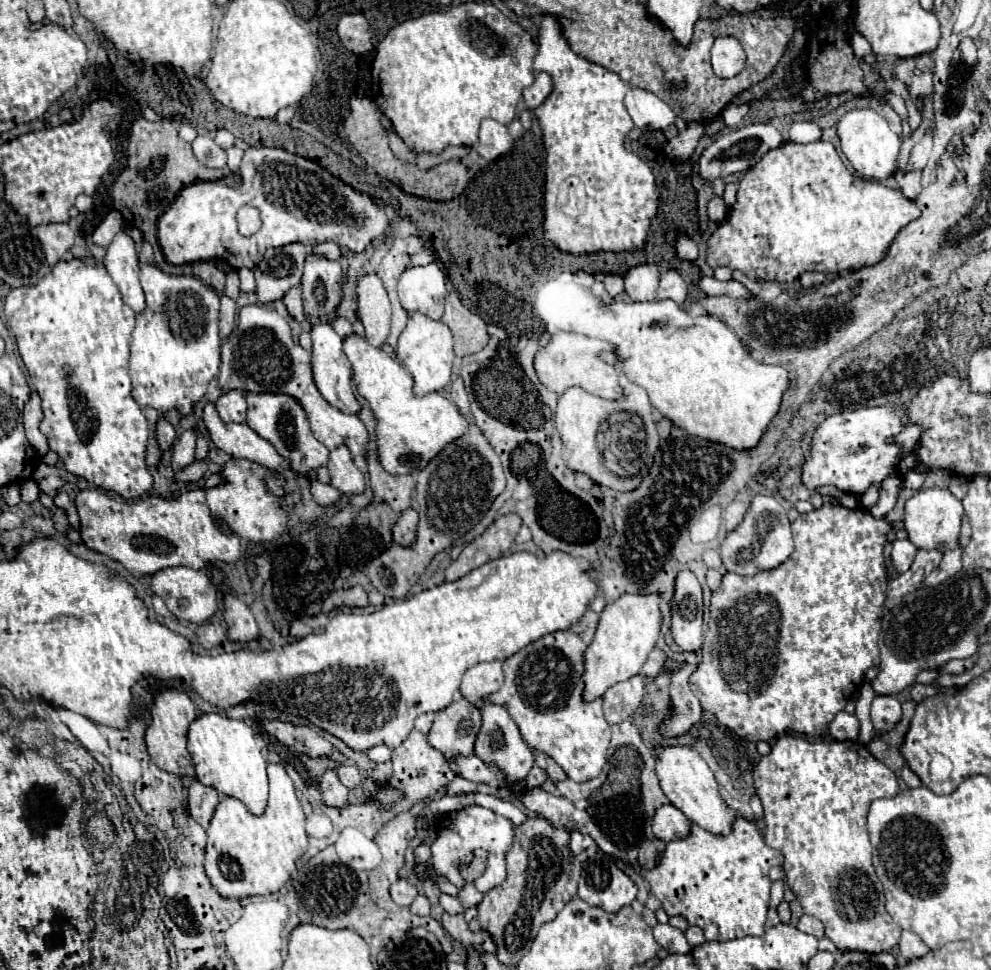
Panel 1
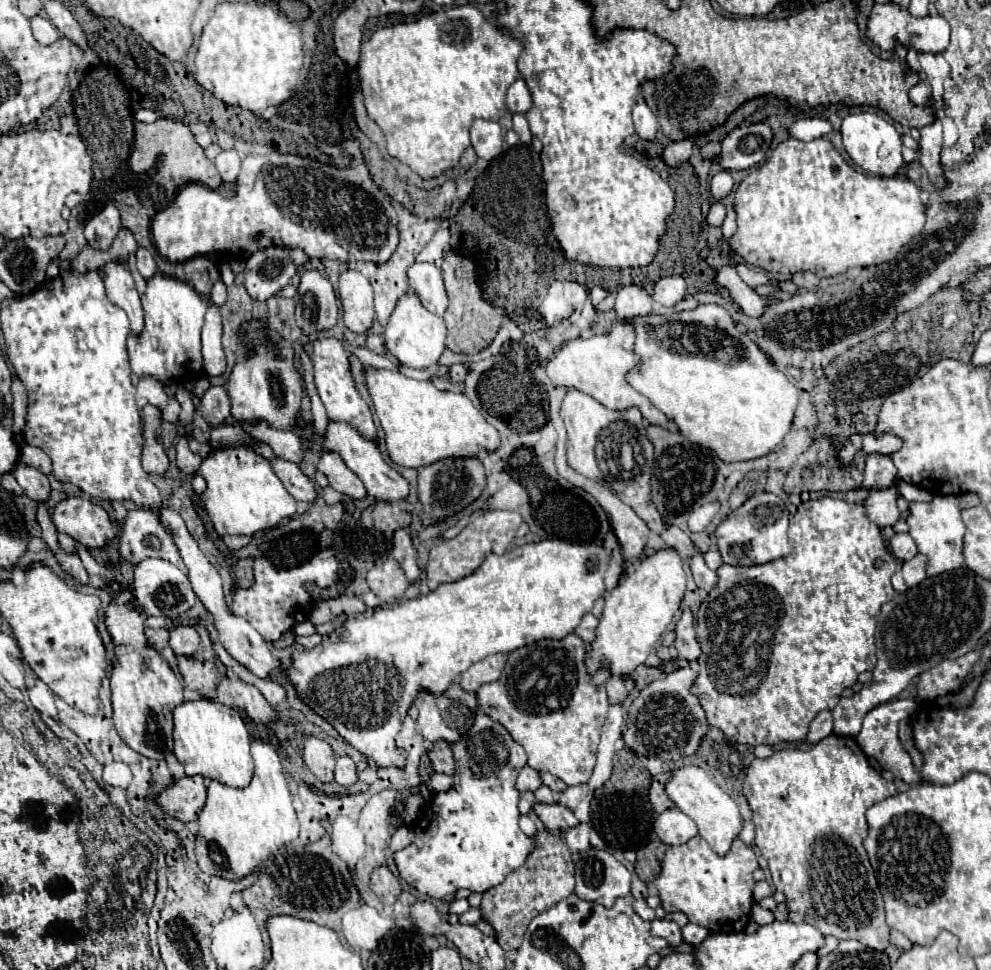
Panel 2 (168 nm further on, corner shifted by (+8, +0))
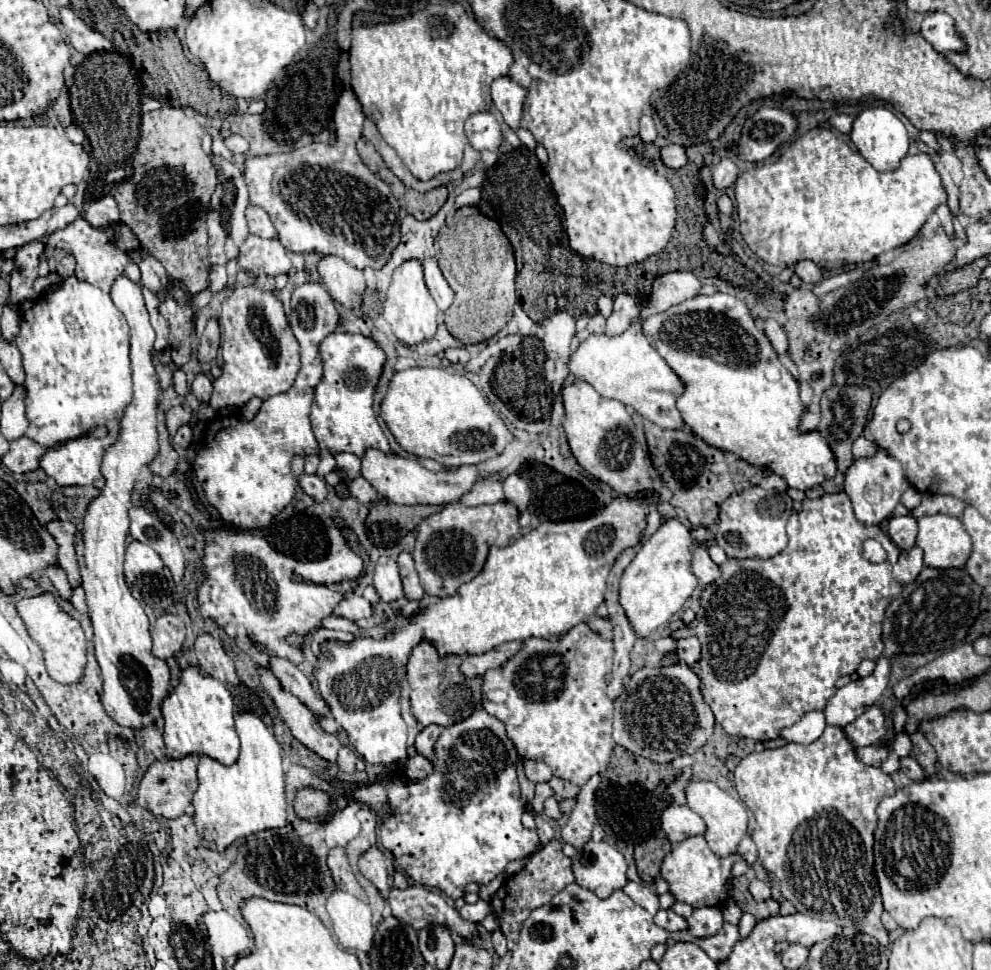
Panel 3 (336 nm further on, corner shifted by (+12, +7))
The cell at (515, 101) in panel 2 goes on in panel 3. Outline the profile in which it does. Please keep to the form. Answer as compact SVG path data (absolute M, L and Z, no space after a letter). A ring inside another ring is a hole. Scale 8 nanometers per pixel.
M502 76L496 82L492 82L492 102L502 112L506 124L512 130L520 128L524 98L526 98L526 90L514 84L508 76Z

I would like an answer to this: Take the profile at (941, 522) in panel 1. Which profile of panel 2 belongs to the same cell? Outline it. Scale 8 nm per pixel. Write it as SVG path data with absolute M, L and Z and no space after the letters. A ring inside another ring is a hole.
M934 495L932 501L912 501L908 507L910 515L906 517L906 523L910 527L910 537L916 541L918 551L928 557L928 569L926 573L930 577L958 569L964 563L962 557L962 537L964 537L964 523L960 519L960 497L958 495Z

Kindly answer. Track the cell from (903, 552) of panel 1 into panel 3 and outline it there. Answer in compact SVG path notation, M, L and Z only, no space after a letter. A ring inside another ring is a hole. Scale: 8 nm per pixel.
M910 514L892 516L890 522L888 522L888 534L900 550L908 550L908 548L914 546L914 540L916 540L916 534L918 534L918 522Z

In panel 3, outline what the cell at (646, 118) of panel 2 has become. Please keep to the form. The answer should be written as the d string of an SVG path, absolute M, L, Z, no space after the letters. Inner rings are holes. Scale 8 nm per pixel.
M642 116L640 122L640 138L644 144L650 144L656 140L656 128L654 128L654 120L650 116Z

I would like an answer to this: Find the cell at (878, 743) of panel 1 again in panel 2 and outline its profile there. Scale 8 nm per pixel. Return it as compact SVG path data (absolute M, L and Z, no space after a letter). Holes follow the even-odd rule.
M906 721L900 723L900 733L898 733L898 737L900 737L900 743L902 743L902 747L906 749L906 753L912 757L914 767L920 769L920 767L922 767L922 755L920 755L920 751L916 749L916 745L914 745L914 741L912 741L912 727L910 727L910 723L906 723Z

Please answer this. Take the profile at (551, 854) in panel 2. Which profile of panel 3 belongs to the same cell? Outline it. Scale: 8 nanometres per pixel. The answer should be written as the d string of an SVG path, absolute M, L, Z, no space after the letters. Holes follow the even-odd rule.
M552 840L548 846L544 846L534 856L530 856L524 870L514 874L512 878L508 878L504 882L504 886L494 894L490 904L492 904L492 912L496 914L496 918L500 922L500 930L504 932L504 936L510 942L518 942L520 928L522 928L524 920L530 916L530 912L548 904L552 900L552 896L556 896L560 890L564 890L572 882L574 882L572 860L564 856L562 844Z

